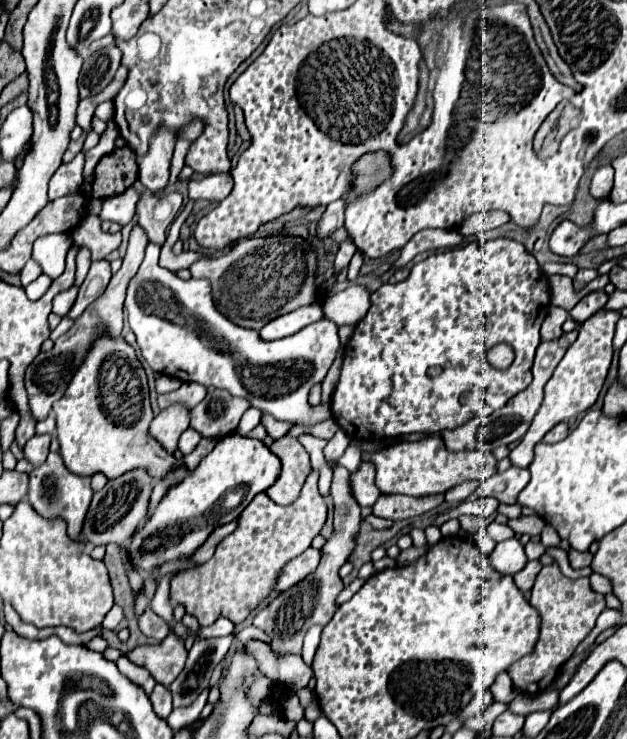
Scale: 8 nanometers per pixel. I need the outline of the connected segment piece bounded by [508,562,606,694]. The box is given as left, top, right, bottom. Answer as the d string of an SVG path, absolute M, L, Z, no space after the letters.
M556 562L550 566L544 566L540 570L536 584L532 588L532 594L530 594L530 604L534 608L538 608L538 612L542 616L540 640L538 640L532 654L524 656L522 660L516 660L508 668L508 674L512 676L514 686L526 694L540 692L540 688L542 688L540 682L544 678L544 672L546 670L560 670L560 666L572 656L574 648L592 632L596 618L600 616L600 612L606 606L604 596L590 588L588 578L570 580L560 572Z

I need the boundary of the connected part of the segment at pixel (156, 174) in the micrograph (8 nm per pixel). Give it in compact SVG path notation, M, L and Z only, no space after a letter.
M160 128L150 142L150 152L144 158L140 158L140 164L138 164L140 180L152 192L160 192L168 184L174 142L176 138L172 136L172 132L168 132L166 128Z

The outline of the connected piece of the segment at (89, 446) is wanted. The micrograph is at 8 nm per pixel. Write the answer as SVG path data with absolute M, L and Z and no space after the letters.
M102 330L102 332L98 334L98 338L94 340L92 348L88 350L88 356L84 358L84 364L80 364L80 368L78 368L76 374L72 376L72 380L70 380L64 396L52 406L52 410L54 410L54 414L56 414L56 434L58 434L58 442L60 442L60 454L62 454L62 458L64 458L66 468L68 468L70 472L74 472L74 474L92 476L92 474L96 474L96 472L104 472L108 478L118 478L118 476L122 476L122 474L128 472L128 470L148 468L148 472L152 472L152 482L158 482L158 480L164 478L164 472L172 472L172 464L176 464L176 458L174 458L174 456L168 456L168 454L162 450L162 446L148 434L148 424L152 422L152 408L150 408L150 398L148 398L146 372L144 372L138 356L136 356L136 350L134 350L124 338L112 338L112 336L108 336L106 330Z

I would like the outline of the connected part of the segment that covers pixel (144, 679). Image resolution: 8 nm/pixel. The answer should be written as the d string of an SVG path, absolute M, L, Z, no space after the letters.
M124 656L124 658L120 658L116 664L118 664L118 670L120 670L120 672L124 672L124 676L128 676L134 684L138 684L140 688L144 688L144 692L146 692L146 694L150 694L150 692L152 692L152 688L156 686L154 676L152 676L146 668L142 668L142 666L138 666L138 664L130 662L126 656Z

